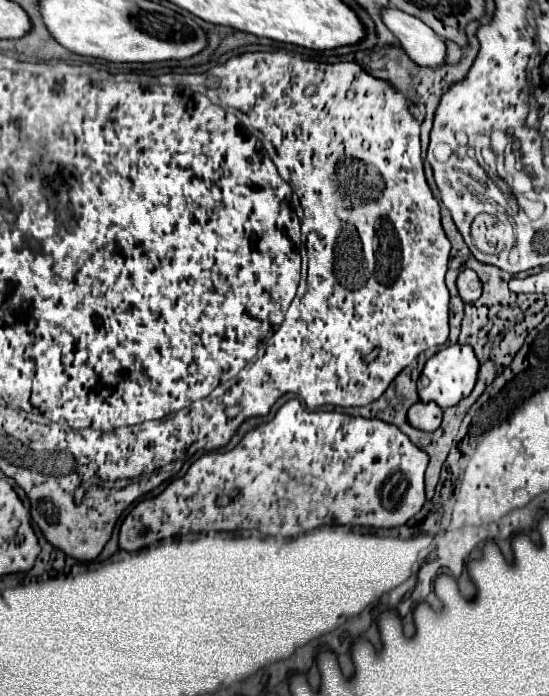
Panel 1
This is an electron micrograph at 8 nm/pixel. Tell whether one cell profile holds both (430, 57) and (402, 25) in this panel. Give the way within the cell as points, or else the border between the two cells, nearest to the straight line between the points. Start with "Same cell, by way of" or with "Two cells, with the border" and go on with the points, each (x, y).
Same cell, by way of (422, 38)

